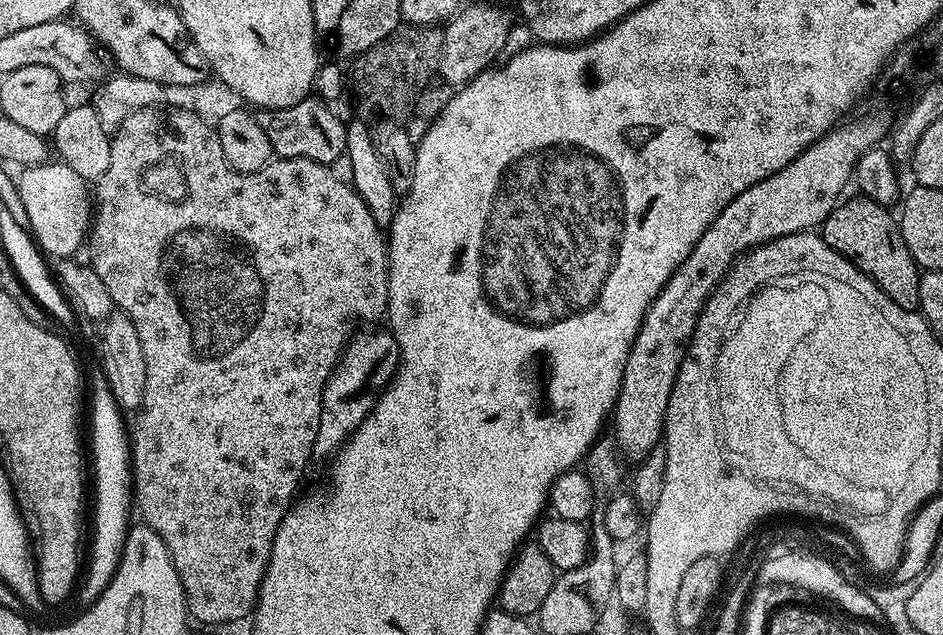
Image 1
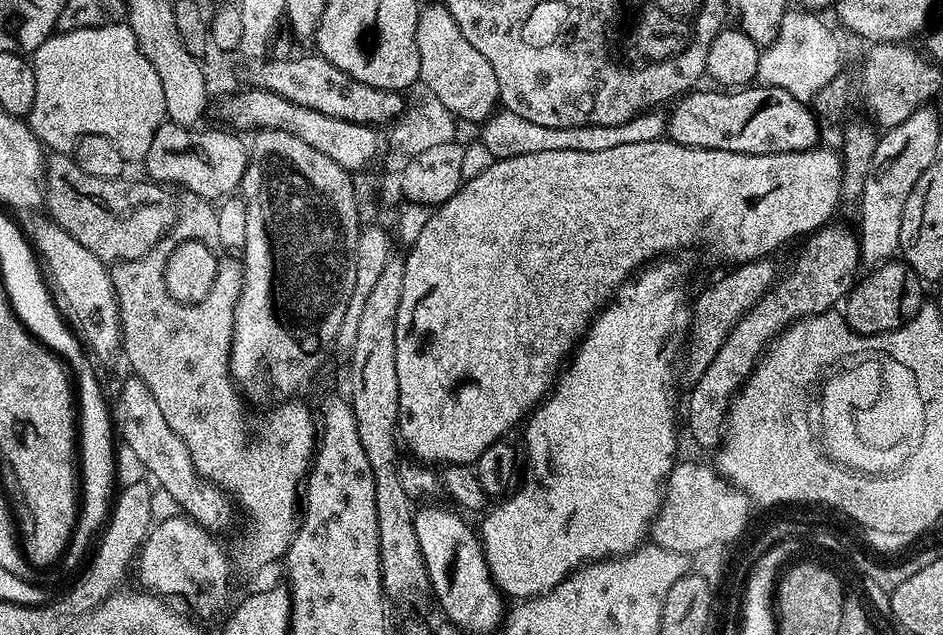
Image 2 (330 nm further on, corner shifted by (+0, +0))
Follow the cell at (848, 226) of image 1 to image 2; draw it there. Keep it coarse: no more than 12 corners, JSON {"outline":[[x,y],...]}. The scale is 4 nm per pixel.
{"outline":[[909,264],[873,267],[842,304],[862,335],[893,332],[926,303]]}

